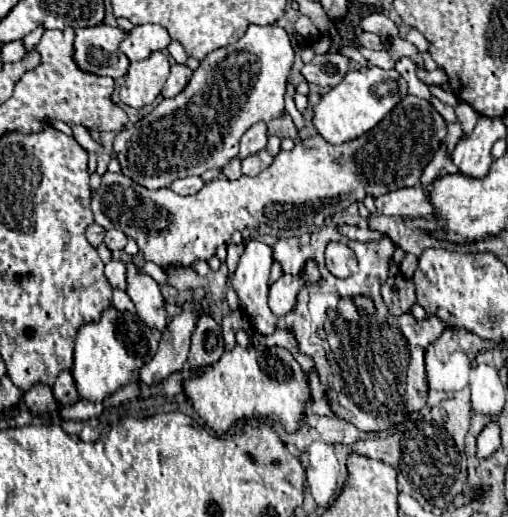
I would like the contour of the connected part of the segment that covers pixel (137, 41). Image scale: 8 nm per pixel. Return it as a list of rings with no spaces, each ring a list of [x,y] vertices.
[[[140,24],[134,26],[126,38],[120,42],[120,50],[130,60],[144,60],[156,50],[164,50],[170,38],[168,32],[158,24]]]

